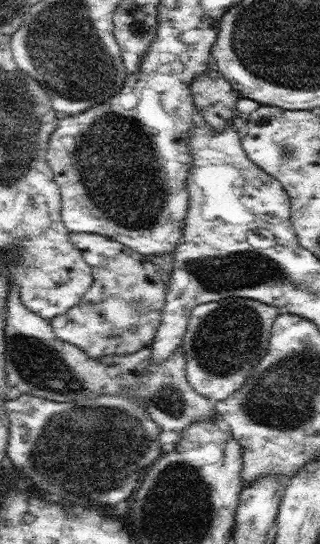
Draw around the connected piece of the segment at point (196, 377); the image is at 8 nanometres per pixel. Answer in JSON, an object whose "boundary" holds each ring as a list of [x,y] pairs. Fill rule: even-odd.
{"boundary":[[[224,298],[196,306],[188,318],[180,346],[180,352],[186,356],[188,384],[204,398],[214,398],[216,402],[240,390],[268,350],[272,324],[278,312],[278,308],[250,298]]]}

